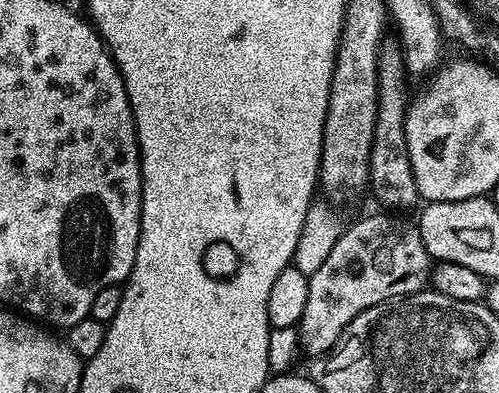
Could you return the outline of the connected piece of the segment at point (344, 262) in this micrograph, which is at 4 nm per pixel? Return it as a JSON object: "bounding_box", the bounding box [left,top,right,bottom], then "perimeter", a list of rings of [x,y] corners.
{"bounding_box":[299,211,430,359],"perimeter":[[[377,211],[373,217],[364,217],[341,232],[338,243],[326,255],[322,267],[310,274],[308,286],[310,299],[306,299],[306,311],[302,311],[299,330],[299,348],[309,353],[309,358],[315,359],[327,355],[336,345],[336,341],[346,331],[346,327],[355,317],[362,315],[375,305],[387,301],[394,301],[397,297],[409,297],[412,293],[419,293],[430,281],[430,258],[426,247],[420,238],[420,230],[400,215],[389,215],[384,211]]]}

